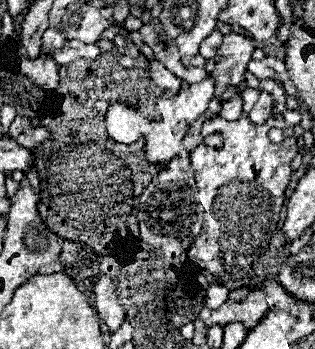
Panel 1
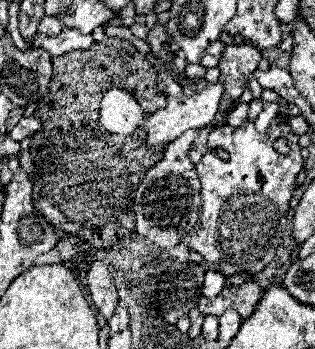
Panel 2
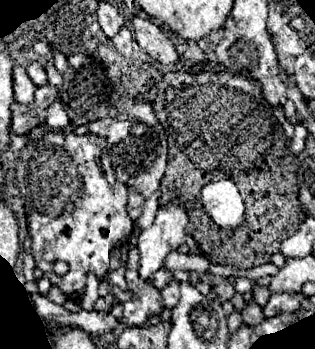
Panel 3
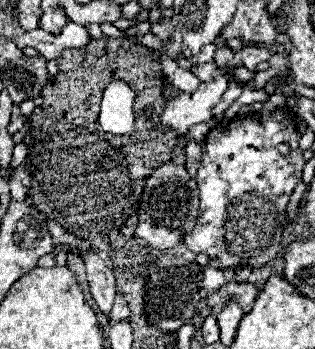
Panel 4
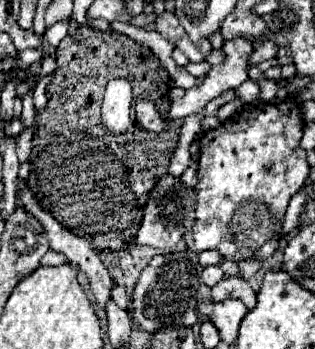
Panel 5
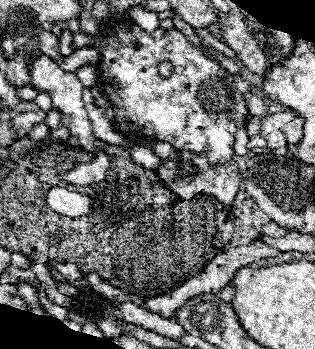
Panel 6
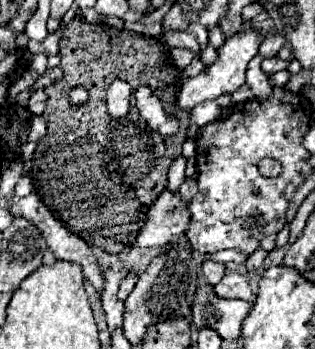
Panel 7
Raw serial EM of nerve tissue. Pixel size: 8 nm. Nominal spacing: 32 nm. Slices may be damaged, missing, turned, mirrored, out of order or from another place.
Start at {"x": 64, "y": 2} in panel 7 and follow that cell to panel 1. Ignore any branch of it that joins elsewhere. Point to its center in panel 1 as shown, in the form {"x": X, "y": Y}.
{"x": 54, "y": 39}

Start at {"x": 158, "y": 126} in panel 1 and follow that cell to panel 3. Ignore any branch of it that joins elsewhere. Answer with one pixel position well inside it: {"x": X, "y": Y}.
{"x": 165, "y": 232}

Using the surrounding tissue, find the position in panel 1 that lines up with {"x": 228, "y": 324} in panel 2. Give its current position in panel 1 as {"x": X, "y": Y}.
{"x": 233, "y": 334}

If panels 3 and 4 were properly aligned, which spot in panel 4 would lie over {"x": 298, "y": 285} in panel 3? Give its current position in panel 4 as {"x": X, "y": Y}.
{"x": 92, "y": 3}

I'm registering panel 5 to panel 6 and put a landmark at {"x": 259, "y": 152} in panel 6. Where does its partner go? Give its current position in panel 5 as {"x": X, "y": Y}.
{"x": 195, "y": 261}

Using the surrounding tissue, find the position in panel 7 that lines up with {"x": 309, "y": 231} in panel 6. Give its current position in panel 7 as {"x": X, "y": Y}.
{"x": 129, "y": 326}

